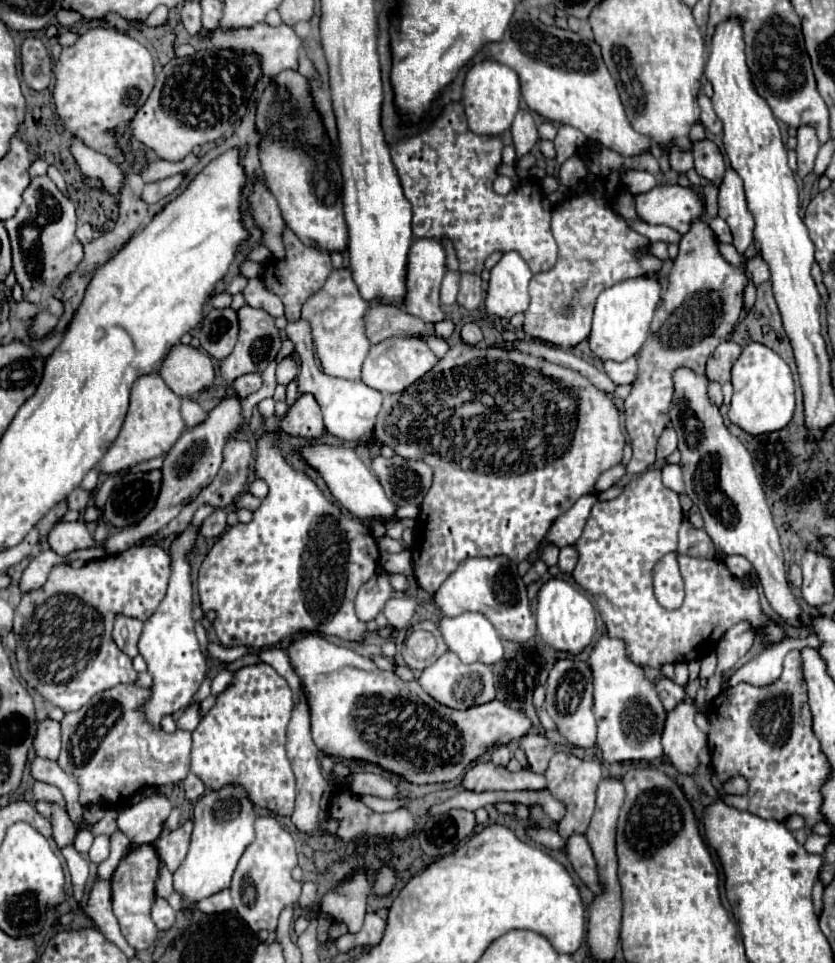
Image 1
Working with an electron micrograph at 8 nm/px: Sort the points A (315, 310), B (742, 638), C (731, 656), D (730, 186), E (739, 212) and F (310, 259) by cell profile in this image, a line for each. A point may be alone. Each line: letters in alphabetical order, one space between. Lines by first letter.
A
B C
D E
F

